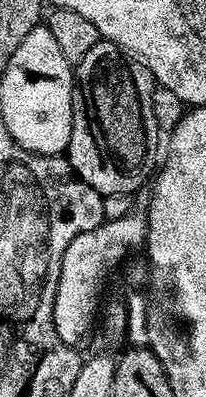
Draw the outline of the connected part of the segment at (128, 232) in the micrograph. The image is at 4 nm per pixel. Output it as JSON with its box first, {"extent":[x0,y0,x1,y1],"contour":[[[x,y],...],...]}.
{"extent":[52,208,148,352],"contour":[[[133,208],[128,211],[126,216],[122,216],[121,218],[110,218],[105,220],[103,224],[101,224],[98,228],[90,228],[90,232],[82,232],[78,236],[74,236],[74,240],[70,240],[70,248],[66,248],[66,252],[62,256],[62,272],[58,276],[58,292],[54,296],[54,316],[52,317],[52,323],[54,324],[54,328],[58,332],[58,340],[62,340],[62,344],[66,344],[70,348],[74,348],[75,350],[84,352],[89,349],[88,345],[92,342],[92,326],[94,330],[94,323],[98,318],[98,311],[102,306],[102,297],[100,298],[100,293],[104,290],[104,281],[107,280],[108,277],[111,276],[112,273],[115,272],[116,269],[119,268],[120,265],[123,264],[124,261],[127,260],[128,257],[131,256],[132,253],[135,252],[136,249],[143,247],[145,243],[148,241],[148,216],[147,213],[143,209]]]}

